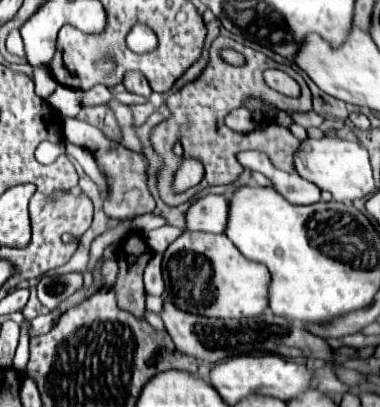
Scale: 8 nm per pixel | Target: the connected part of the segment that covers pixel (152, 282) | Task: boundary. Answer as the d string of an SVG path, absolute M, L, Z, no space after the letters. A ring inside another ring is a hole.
M153 253L151 261L145 267L145 291L151 295L163 293L163 277L161 277L161 255Z

